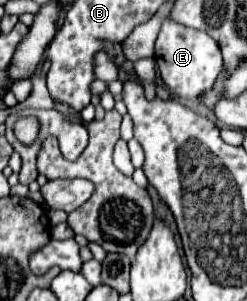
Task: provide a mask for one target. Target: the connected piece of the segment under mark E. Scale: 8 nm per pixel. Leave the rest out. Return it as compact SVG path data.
M165 20L159 30L159 36L155 42L155 62L159 66L165 86L173 92L173 96L185 98L197 104L201 104L203 96L215 86L215 80L221 74L221 66L223 66L221 50L209 34L195 28L185 28L169 20Z

